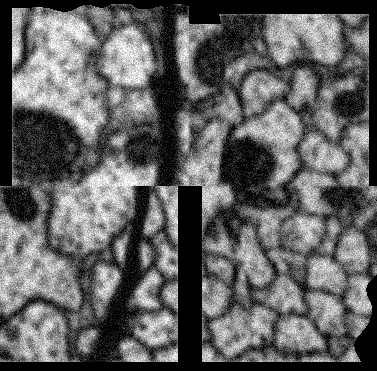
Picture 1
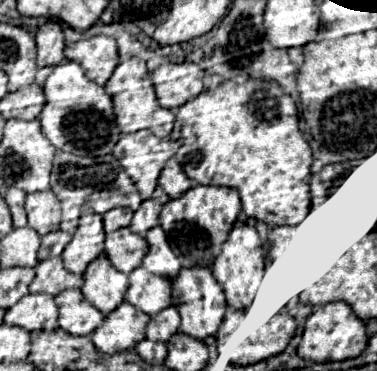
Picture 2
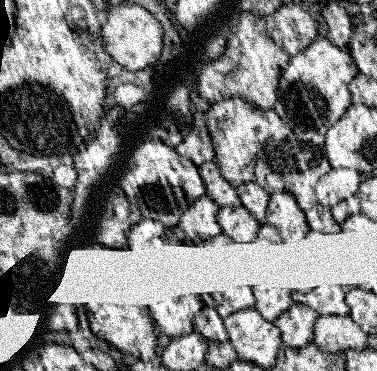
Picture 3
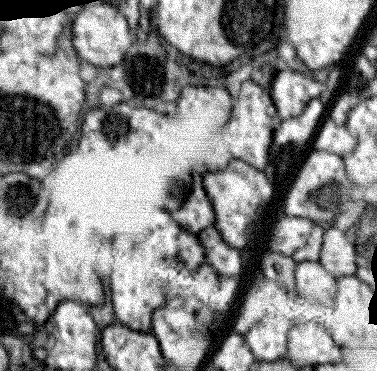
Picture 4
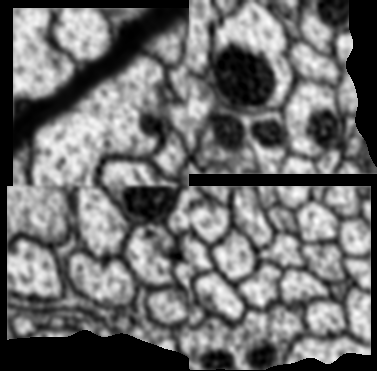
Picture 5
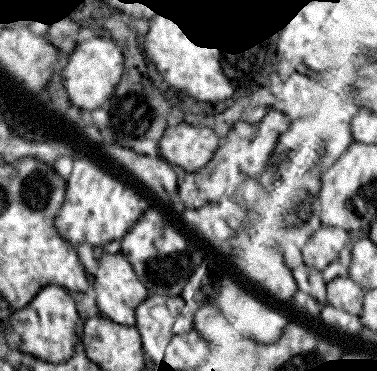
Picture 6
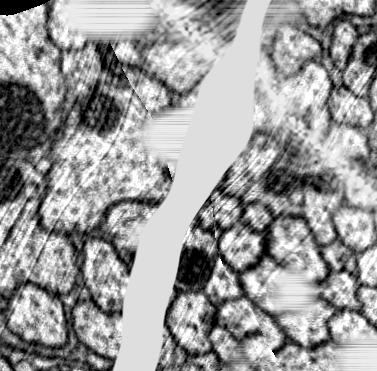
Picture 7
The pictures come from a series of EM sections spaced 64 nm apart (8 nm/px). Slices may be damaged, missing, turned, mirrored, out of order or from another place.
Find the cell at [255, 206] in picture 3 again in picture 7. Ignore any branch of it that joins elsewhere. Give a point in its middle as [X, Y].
[257, 216]

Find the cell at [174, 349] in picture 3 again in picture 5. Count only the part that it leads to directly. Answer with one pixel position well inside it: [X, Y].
[169, 306]

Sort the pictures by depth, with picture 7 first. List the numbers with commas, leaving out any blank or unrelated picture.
7, 5, 2, 1, 4, 6, 3

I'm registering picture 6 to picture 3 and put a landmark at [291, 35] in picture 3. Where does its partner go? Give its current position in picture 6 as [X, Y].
[293, 102]

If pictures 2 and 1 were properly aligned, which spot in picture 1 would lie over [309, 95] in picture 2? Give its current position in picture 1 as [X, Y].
[92, 128]

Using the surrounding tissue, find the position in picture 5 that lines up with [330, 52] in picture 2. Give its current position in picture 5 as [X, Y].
[47, 63]

